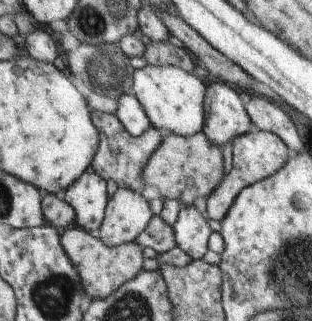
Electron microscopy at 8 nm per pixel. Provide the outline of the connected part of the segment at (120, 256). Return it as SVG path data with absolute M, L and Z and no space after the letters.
M83 227L63 231L61 241L64 250L67 250L68 258L72 259L72 264L75 264L76 270L79 270L84 292L91 300L110 298L120 286L140 274L144 256L142 256L141 244L138 242L136 244L123 244L118 248L110 248L102 240L84 230Z

